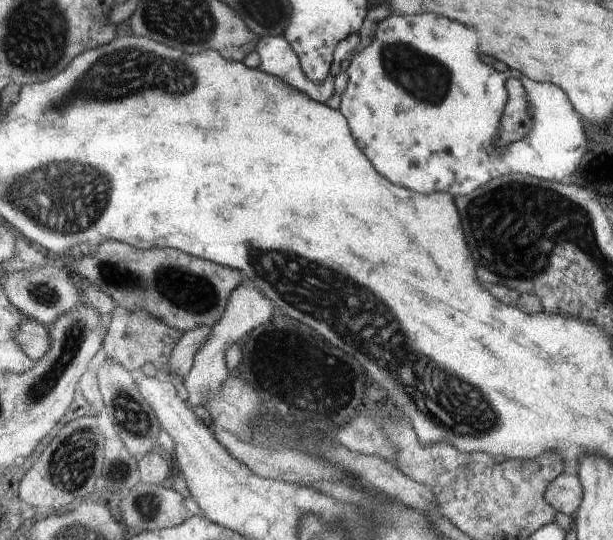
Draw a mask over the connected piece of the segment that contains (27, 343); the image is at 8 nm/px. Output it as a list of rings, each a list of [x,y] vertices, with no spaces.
[[[30,318],[17,329],[17,343],[21,351],[35,362],[47,355],[50,347],[49,328]]]

